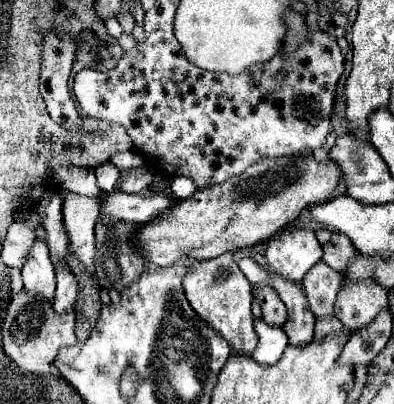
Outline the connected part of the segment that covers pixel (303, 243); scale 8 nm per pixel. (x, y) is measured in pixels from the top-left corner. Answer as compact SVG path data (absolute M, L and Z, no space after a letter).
M284 230L264 242L264 256L280 276L300 282L312 264L322 258L322 244L312 230Z

